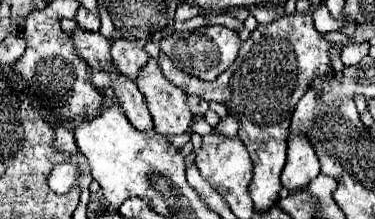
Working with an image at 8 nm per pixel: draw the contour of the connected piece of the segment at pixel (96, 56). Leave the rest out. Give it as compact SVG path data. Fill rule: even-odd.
M76 28L72 32L74 48L78 56L88 62L90 68L96 70L108 70L112 66L112 56L110 56L110 40L106 40L100 32L84 32Z

